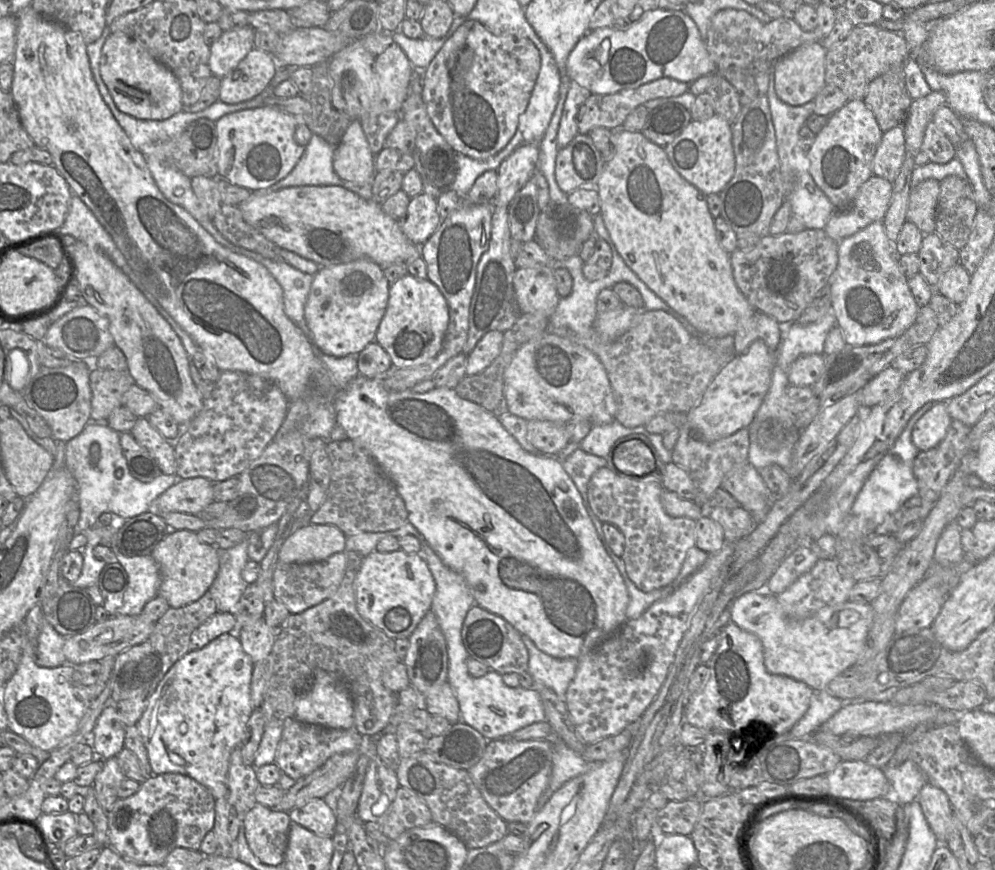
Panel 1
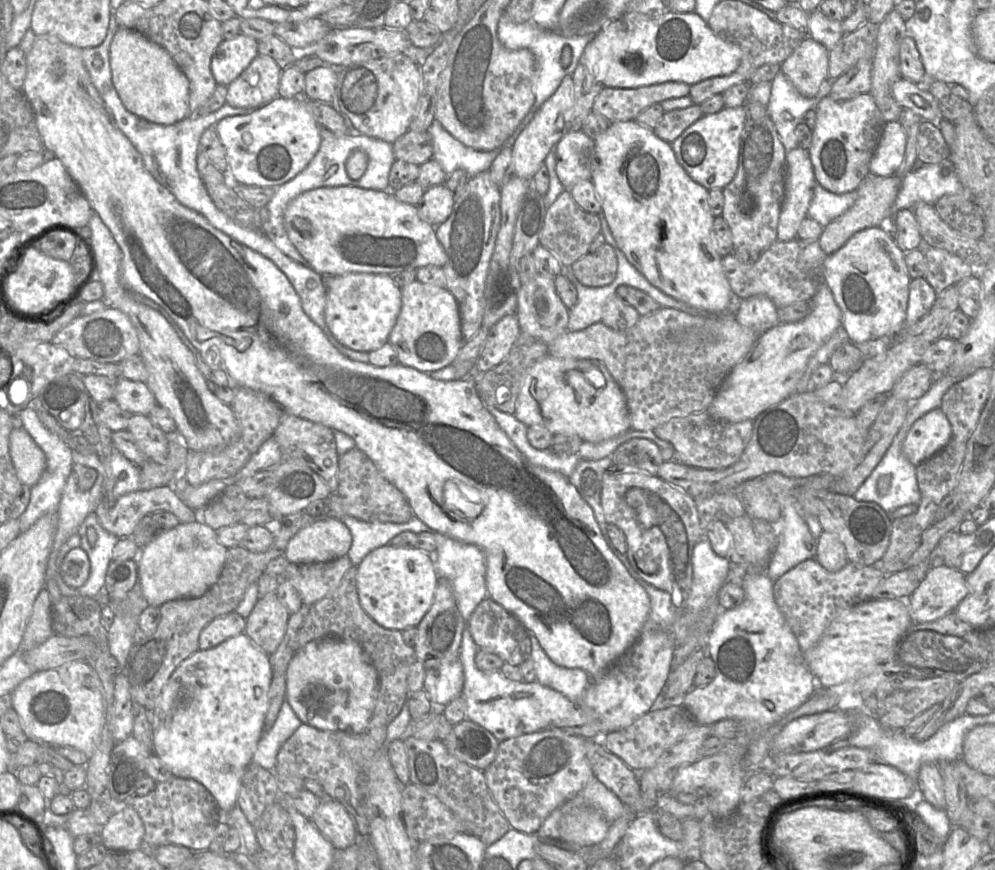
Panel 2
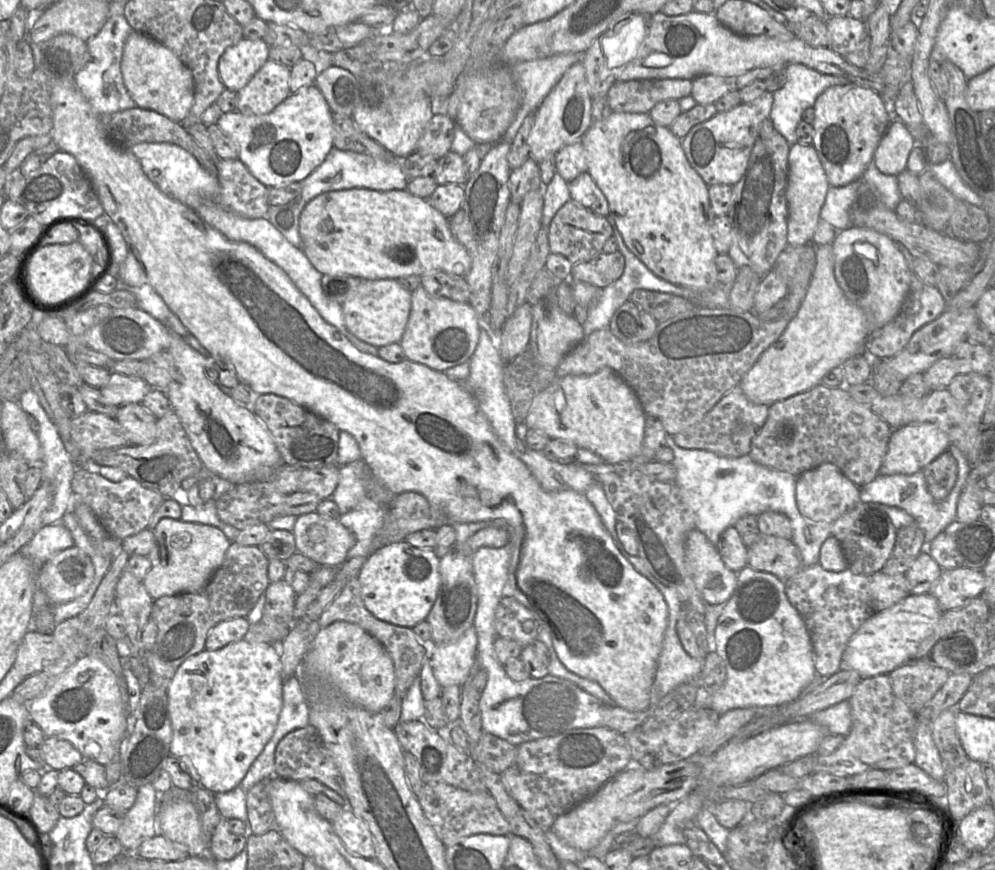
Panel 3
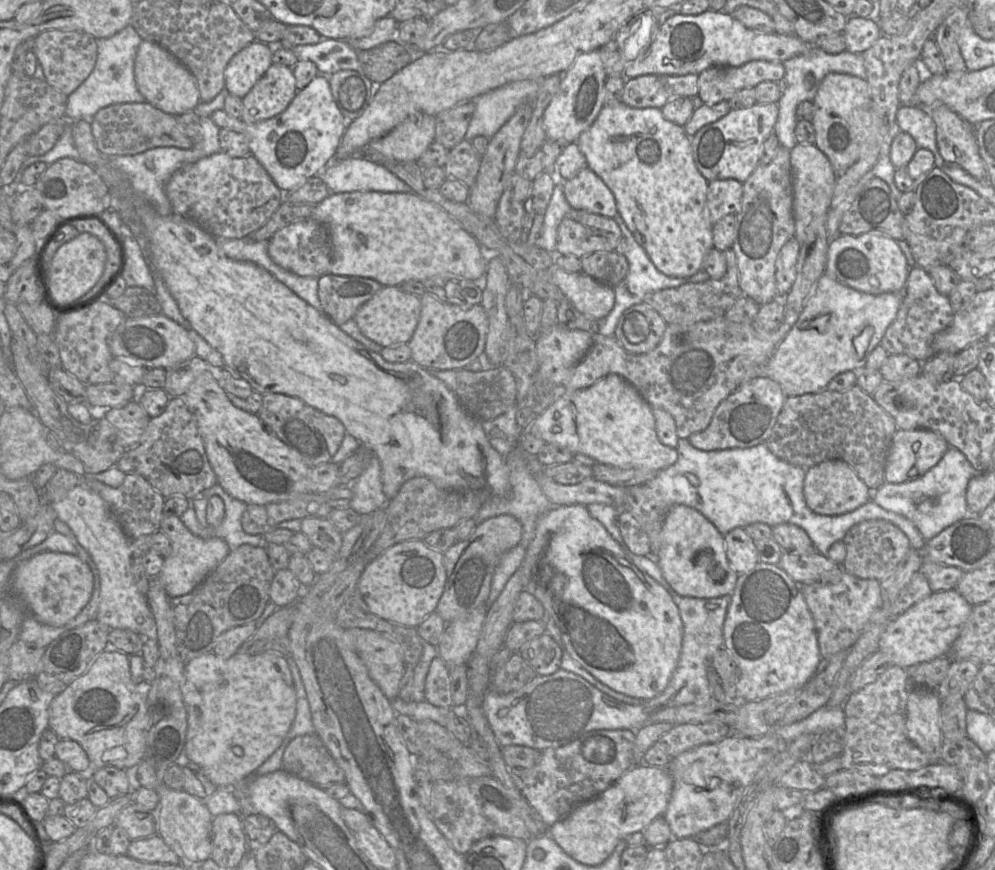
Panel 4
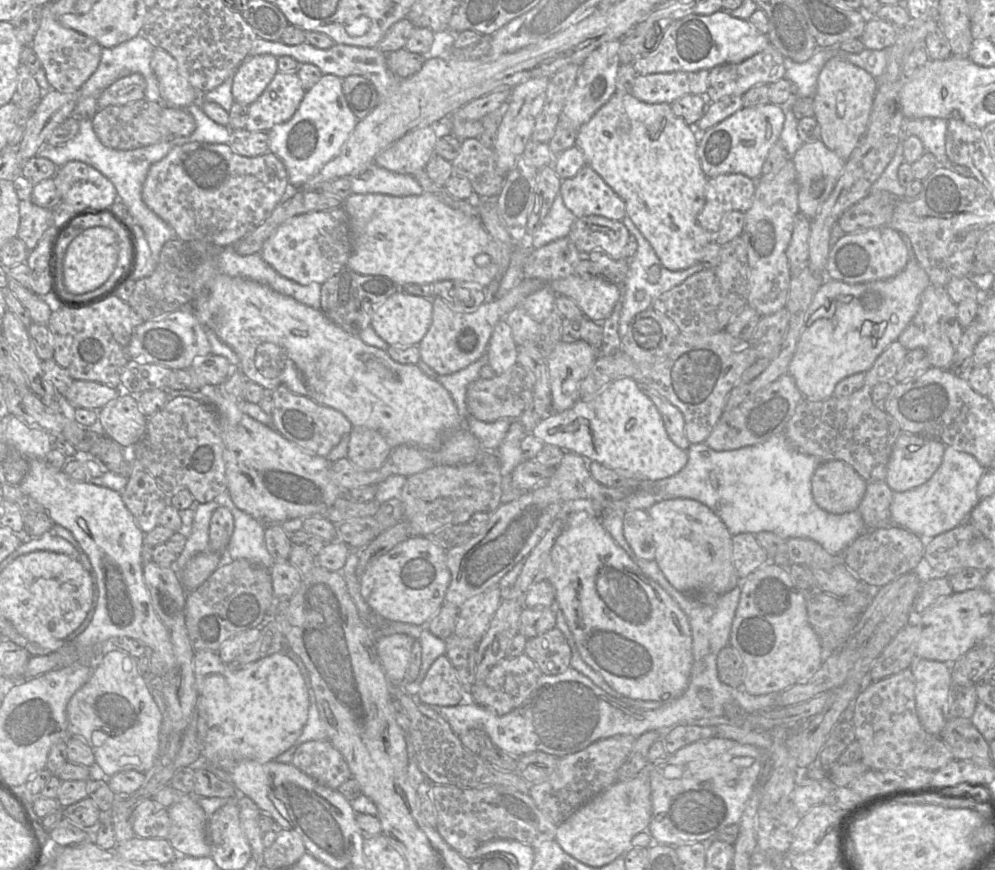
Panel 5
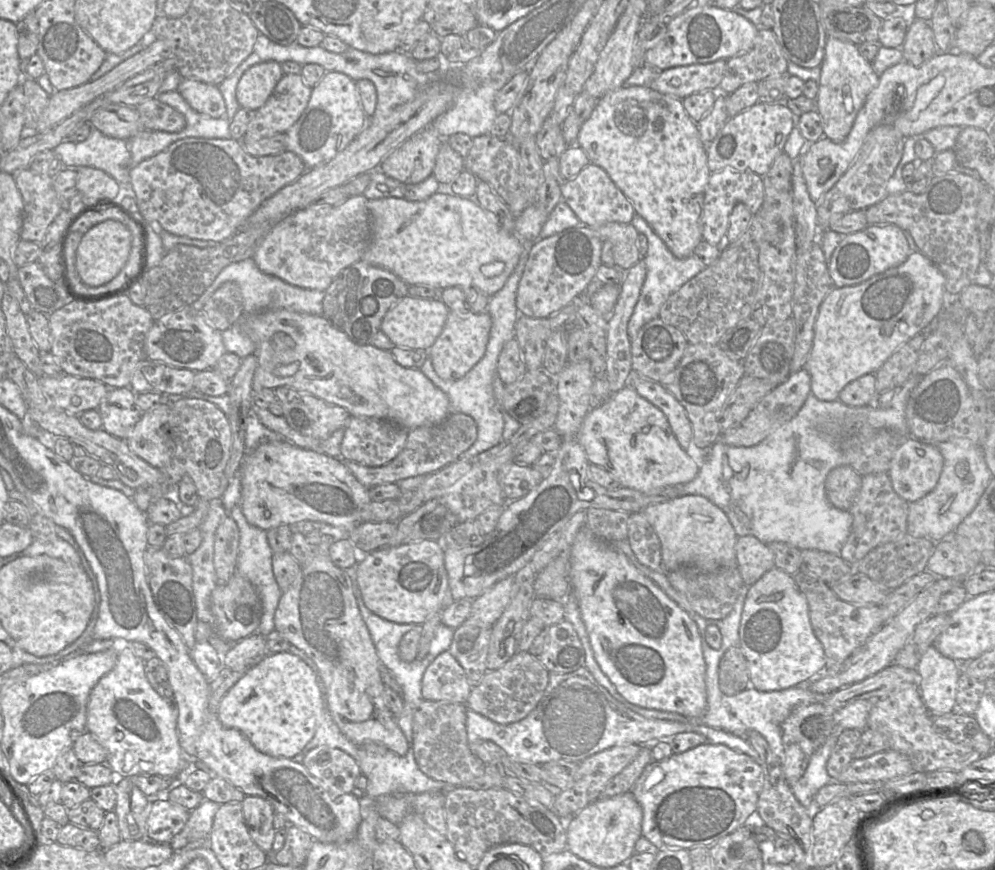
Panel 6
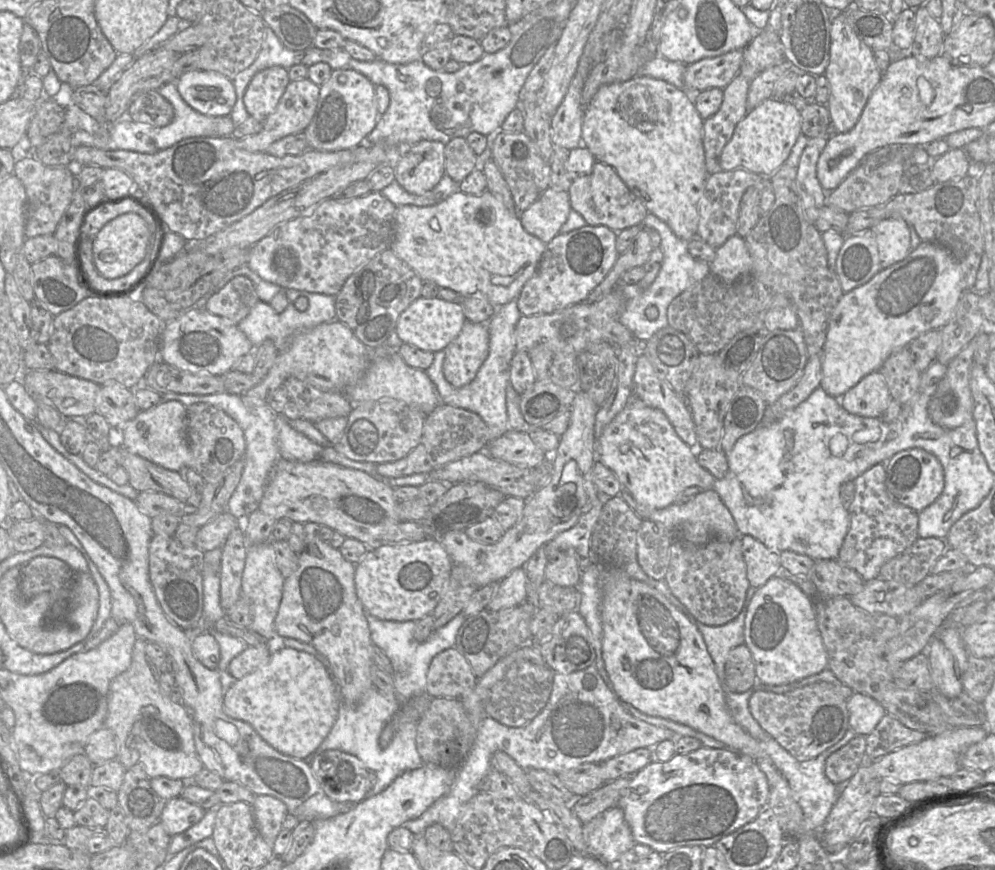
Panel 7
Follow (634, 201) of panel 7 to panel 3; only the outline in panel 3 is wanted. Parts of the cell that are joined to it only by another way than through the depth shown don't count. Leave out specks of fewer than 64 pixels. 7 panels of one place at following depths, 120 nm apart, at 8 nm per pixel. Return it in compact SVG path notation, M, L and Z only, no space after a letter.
M589 172L582 173L568 184L570 199L576 204L590 210L595 215L607 217L609 205Z

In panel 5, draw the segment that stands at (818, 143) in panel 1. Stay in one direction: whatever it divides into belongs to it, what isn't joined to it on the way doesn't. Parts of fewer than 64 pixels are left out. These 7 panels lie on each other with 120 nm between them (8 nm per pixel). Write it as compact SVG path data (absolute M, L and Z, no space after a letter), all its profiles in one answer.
M841 56L827 61L818 76L814 94L814 117L820 125L825 146L847 161L864 136L871 115L878 81L871 74Z

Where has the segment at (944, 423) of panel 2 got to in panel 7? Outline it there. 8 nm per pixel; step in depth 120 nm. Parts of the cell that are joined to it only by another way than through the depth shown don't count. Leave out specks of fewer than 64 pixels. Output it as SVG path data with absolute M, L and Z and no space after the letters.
M911 448L896 453L887 462L886 487L889 495L898 503L920 512L932 504L944 489L944 471L939 460L921 448Z

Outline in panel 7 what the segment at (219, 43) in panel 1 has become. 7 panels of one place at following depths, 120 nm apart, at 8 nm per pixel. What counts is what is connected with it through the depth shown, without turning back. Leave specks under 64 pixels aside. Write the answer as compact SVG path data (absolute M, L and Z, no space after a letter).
M281 66L257 72L250 80L243 97L249 115L265 120L276 109L289 82L288 69Z

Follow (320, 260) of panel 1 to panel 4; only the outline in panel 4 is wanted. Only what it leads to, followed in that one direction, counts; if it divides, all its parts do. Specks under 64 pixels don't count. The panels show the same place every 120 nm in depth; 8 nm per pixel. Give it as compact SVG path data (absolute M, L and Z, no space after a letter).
M353 191L332 193L315 204L310 218L327 226L332 246L329 273L371 278L383 286L401 286L410 280L424 281L439 274L452 274L479 281L488 265L487 250L444 209L414 192Z

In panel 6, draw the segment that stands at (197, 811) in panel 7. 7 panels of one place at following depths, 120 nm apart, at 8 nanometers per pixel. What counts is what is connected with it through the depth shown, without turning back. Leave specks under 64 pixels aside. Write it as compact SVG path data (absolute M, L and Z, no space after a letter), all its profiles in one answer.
M167 793L160 798L150 798L151 808L147 818L147 839L157 843L169 843L185 826L190 817L190 811L185 807L173 803L167 798Z

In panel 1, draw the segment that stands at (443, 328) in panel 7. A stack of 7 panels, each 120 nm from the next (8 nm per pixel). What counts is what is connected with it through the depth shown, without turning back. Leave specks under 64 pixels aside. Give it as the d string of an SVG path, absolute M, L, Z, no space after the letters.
M367 258L322 267L313 275L304 311L315 349L335 357L358 356L375 340L388 304L390 285L383 269Z

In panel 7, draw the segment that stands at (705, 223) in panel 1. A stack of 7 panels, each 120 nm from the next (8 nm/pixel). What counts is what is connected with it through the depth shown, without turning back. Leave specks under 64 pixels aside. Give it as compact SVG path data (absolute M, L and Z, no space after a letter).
M637 75L599 88L585 108L581 135L595 159L613 167L648 212L664 221L678 238L688 242L696 237L698 202L709 174L702 141L703 121L686 90L664 80Z

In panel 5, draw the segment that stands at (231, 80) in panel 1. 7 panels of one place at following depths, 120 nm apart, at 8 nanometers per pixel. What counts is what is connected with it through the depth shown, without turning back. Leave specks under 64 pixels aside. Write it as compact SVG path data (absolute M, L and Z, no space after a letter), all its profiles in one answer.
M278 71L263 93L248 106L249 115L245 128L249 131L269 131L274 125L287 122L295 114L305 92L296 72Z

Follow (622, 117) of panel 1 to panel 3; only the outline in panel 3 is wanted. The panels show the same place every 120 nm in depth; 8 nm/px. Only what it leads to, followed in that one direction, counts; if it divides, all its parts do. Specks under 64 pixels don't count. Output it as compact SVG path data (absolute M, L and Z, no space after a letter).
M642 79L615 82L607 93L612 112L649 113L657 104L665 100L680 100L691 95L692 80L687 79Z

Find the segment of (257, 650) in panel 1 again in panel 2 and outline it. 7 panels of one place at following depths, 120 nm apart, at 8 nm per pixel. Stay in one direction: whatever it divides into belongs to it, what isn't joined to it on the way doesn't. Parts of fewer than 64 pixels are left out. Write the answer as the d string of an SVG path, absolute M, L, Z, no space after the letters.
M268 593L257 601L246 618L244 633L270 656L284 637L289 616L276 593Z

